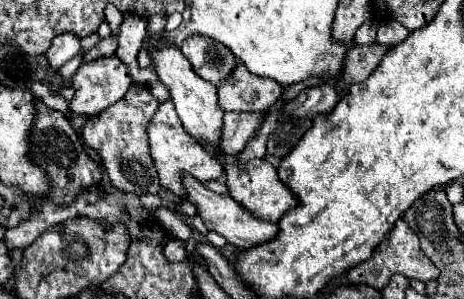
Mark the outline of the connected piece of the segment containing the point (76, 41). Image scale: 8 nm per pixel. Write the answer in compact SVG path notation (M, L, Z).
M59 34L51 48L47 50L47 58L49 64L57 70L61 68L65 62L69 62L77 52L81 50L81 38L77 38L77 34Z

